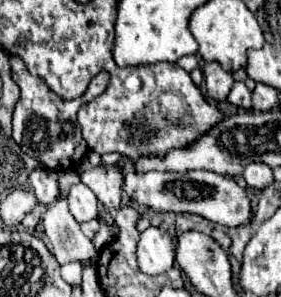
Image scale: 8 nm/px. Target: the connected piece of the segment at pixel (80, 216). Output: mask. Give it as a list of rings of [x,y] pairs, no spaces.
[[[77,183],[71,187],[69,191],[69,211],[71,215],[83,223],[83,221],[91,221],[93,217],[97,217],[97,207],[99,201],[95,197],[95,193],[91,193],[91,189],[87,189],[87,185]]]

